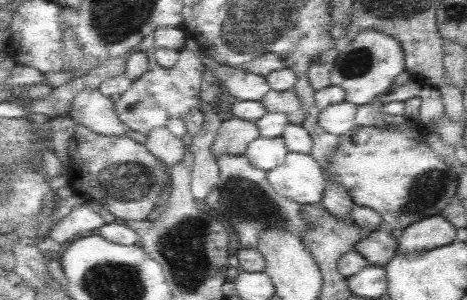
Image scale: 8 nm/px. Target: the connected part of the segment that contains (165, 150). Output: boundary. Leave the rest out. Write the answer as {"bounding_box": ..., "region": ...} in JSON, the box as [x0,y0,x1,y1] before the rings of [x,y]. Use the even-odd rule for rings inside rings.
{"bounding_box":[144,125,184,167],"region":[[[165,125],[154,127],[152,131],[146,133],[147,140],[144,145],[155,155],[160,161],[163,161],[168,167],[176,165],[182,155],[184,155],[184,143],[181,138],[170,133]]]}

